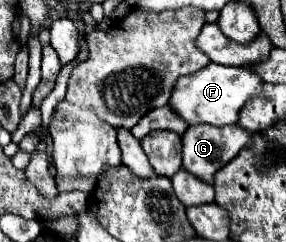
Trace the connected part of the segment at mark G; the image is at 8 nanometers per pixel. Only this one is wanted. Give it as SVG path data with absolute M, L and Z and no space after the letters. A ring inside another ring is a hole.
M196 124L188 126L188 130L182 134L182 168L194 174L196 178L212 184L214 174L224 168L230 160L238 156L238 152L252 144L252 134L246 132L242 126L226 126L226 128L214 128L210 124Z

